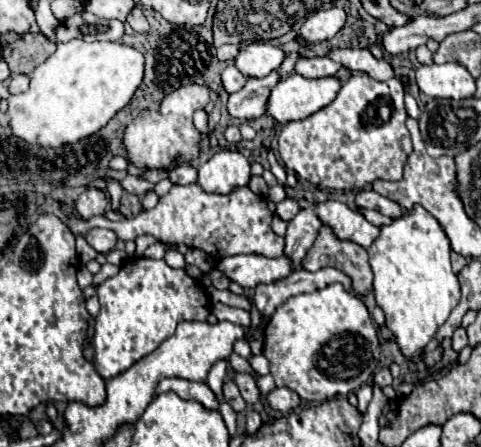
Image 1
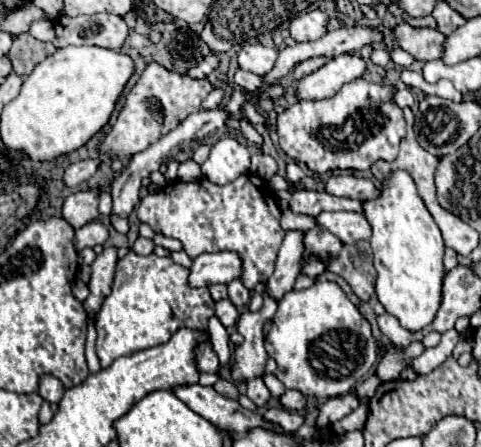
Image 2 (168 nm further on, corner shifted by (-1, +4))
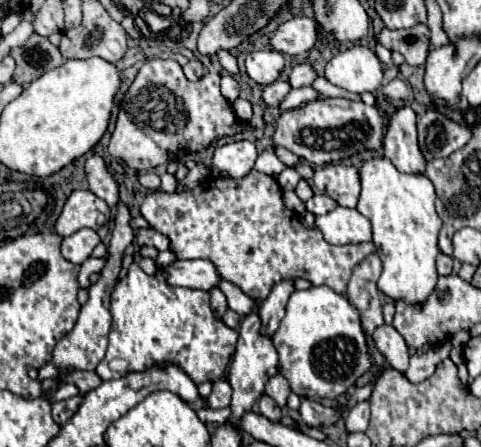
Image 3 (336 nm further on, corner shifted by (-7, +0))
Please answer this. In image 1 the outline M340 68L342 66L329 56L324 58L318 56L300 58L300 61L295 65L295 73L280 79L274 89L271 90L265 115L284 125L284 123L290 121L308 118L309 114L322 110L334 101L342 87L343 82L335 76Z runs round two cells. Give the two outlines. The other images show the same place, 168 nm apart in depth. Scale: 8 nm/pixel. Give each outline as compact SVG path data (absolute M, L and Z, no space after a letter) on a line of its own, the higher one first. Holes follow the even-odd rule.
M314 56L313 58L300 58L300 61L295 65L295 73L304 76L304 78L324 78L325 76L335 76L342 66L332 60L332 58L320 58Z
M292 73L271 90L265 115L281 125L308 118L334 101L342 84L336 76L308 79Z

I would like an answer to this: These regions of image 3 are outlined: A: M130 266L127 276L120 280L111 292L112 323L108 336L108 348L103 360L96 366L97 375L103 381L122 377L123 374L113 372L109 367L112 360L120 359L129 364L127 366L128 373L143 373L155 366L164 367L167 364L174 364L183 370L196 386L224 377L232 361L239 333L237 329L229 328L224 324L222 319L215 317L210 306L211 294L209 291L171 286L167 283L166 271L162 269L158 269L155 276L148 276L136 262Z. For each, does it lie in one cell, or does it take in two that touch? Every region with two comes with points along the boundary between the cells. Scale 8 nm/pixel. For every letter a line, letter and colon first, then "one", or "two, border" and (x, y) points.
A: one

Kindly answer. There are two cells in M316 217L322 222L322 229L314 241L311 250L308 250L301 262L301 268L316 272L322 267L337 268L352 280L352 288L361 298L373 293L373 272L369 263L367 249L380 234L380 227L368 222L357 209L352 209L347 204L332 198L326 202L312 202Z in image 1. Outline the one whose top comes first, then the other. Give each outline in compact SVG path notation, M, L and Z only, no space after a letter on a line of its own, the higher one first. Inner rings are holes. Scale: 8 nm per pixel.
M332 198L326 202L312 202L316 217L323 226L328 226L334 236L341 241L354 241L355 244L368 249L380 234L380 227L368 222L357 209Z
M323 226L301 262L301 268L316 272L322 267L337 268L352 280L352 288L361 298L373 293L373 272L367 249L354 241L341 241L328 226Z

